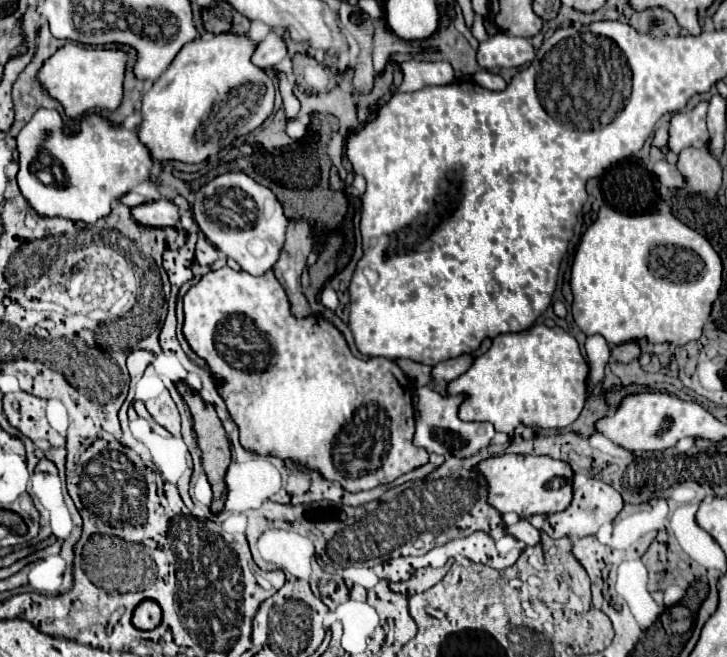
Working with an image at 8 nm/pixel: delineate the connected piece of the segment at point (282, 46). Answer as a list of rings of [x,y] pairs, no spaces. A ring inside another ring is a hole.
[[[271,30],[267,34],[267,38],[257,46],[257,50],[255,50],[251,60],[253,60],[255,66],[269,70],[269,68],[277,66],[285,56],[287,56],[285,38],[281,34],[277,34],[275,30]]]

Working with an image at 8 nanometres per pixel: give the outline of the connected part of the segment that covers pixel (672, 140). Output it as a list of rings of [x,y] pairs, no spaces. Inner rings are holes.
[[[701,100],[693,110],[681,110],[671,116],[667,146],[671,152],[679,154],[683,148],[707,148],[709,130],[705,124],[707,102]]]

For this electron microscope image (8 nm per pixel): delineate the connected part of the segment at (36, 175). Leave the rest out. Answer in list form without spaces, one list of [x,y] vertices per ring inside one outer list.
[[[41,108],[17,134],[17,150],[17,184],[27,202],[35,208],[35,212],[39,212],[41,216],[63,216],[71,220],[83,220],[87,224],[105,218],[111,212],[111,204],[119,196],[149,178],[149,170],[153,166],[149,150],[139,142],[135,130],[121,130],[117,126],[111,126],[103,122],[97,114],[85,116],[77,132],[67,132],[63,118],[57,110]]]

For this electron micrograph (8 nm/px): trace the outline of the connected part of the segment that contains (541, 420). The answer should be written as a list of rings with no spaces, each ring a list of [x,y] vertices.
[[[543,324],[533,326],[529,332],[521,334],[501,334],[493,340],[491,348],[477,356],[471,364],[471,368],[451,380],[447,384],[449,396],[463,396],[463,402],[459,406],[459,418],[461,420],[475,420],[475,422],[491,422],[497,432],[511,434],[519,424],[525,424],[529,428],[565,428],[579,416],[583,404],[585,404],[585,388],[587,388],[587,374],[589,364],[581,356],[577,340],[567,334],[563,328],[547,328]]]

